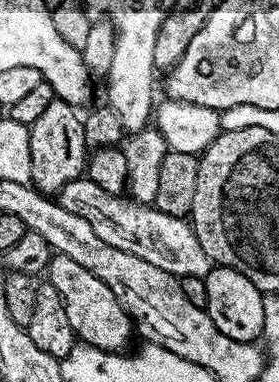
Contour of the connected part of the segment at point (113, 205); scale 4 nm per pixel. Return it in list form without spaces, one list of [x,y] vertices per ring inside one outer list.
[[[89,176],[64,184],[64,188],[56,195],[56,201],[64,208],[68,208],[68,212],[88,220],[88,224],[92,224],[92,232],[96,232],[96,236],[100,236],[104,244],[112,244],[112,248],[120,248],[120,252],[132,252],[132,256],[140,256],[140,260],[148,260],[148,264],[156,264],[156,268],[164,268],[164,272],[173,274],[179,280],[184,276],[205,278],[212,269],[208,252],[204,252],[193,225],[186,218],[168,216],[168,212],[160,212],[152,204],[143,204],[126,196],[104,192],[104,188],[100,188],[100,184],[93,182]]]

